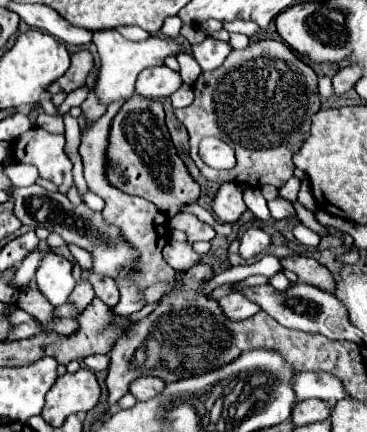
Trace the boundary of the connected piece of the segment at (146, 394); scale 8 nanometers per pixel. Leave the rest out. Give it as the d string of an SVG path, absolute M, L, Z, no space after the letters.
M141 377L129 385L129 391L135 395L137 401L149 401L155 395L159 395L163 391L163 387L165 387L165 383L157 377Z

